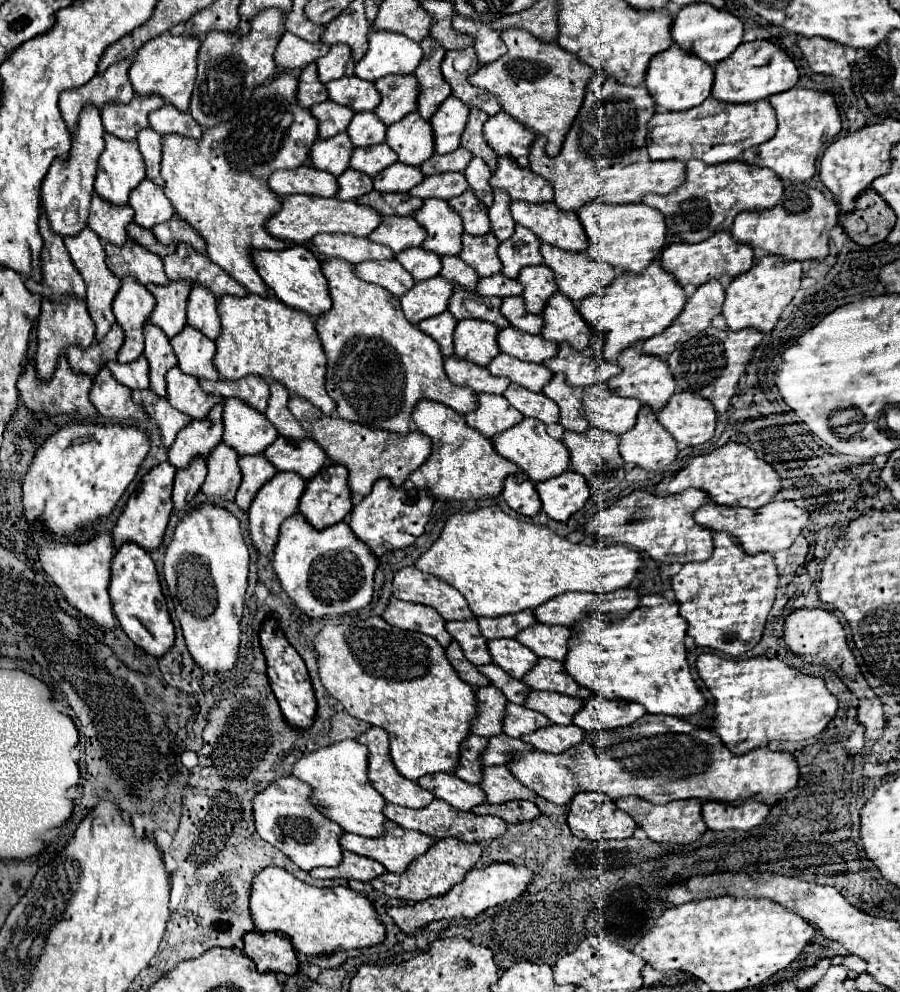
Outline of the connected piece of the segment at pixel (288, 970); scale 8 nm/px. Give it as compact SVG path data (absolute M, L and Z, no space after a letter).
M249 931L249 933L245 933L243 943L245 943L247 957L255 961L255 965L261 973L265 973L265 971L285 973L285 975L297 973L295 949L287 935L269 933L269 931L267 933Z

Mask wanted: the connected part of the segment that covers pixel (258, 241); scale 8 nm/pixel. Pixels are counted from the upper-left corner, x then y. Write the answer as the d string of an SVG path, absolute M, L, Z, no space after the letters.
M283 71L271 81L257 85L245 109L235 115L235 119L205 129L199 141L179 133L163 135L161 175L165 179L165 193L171 199L175 213L205 237L209 259L225 269L233 279L237 279L249 293L257 295L267 295L267 285L251 261L251 251L287 247L281 239L275 239L265 229L267 221L281 209L281 199L271 191L267 179L275 169L303 165L309 157L311 145L317 141L317 121L309 109L303 109L297 103L297 83L297 75Z

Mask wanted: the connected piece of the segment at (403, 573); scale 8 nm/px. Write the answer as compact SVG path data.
M403 567L393 577L393 595L401 601L433 607L445 621L473 619L465 597L455 587L415 567Z

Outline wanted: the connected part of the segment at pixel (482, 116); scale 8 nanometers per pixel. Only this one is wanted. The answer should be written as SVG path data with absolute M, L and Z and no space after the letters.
M471 109L469 111L469 121L467 121L467 127L463 131L463 137L461 137L461 145L465 149L469 149L475 157L481 157L491 171L497 169L497 153L487 145L485 137L483 137L483 123L487 121L487 113L479 111L479 109Z

